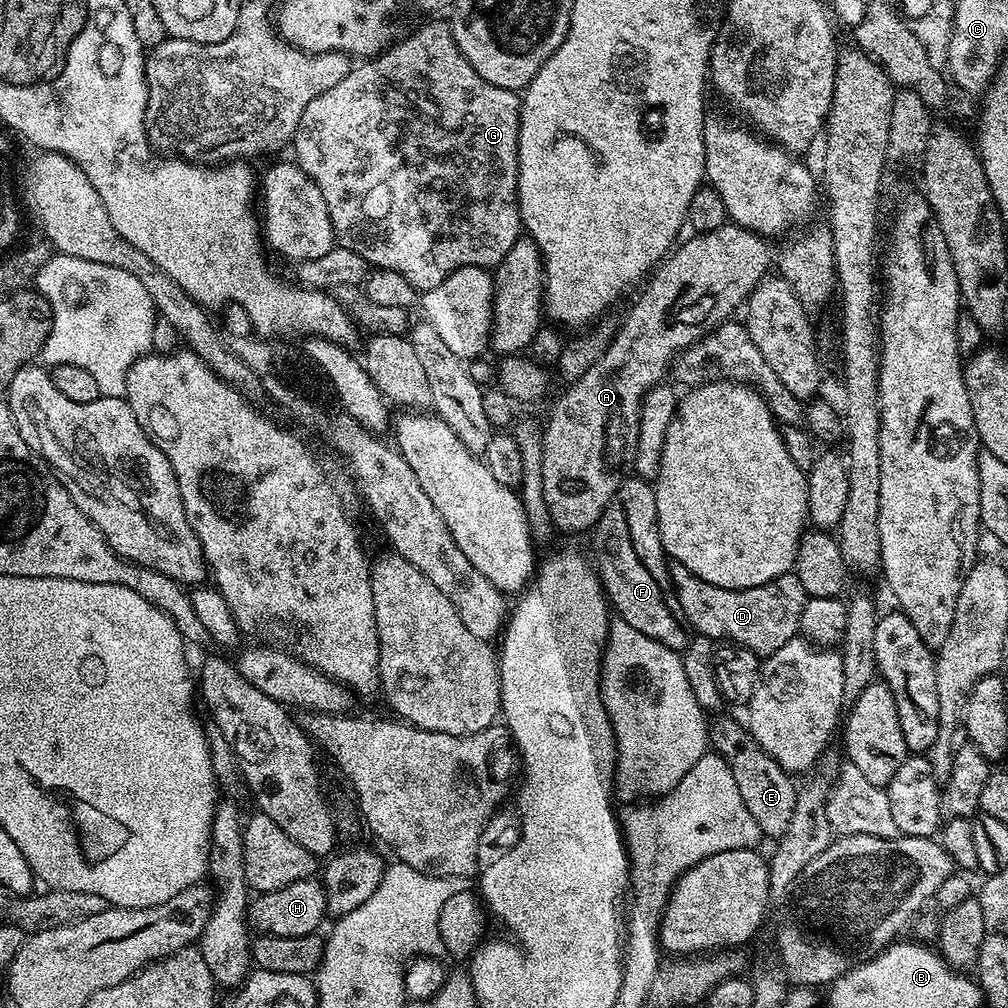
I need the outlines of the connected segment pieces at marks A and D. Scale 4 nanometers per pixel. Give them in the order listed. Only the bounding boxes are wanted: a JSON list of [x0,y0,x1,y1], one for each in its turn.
[[542,222,774,532],[668,562,810,658]]

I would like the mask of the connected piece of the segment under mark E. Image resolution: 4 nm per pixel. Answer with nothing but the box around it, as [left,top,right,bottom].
[710,716,798,838]

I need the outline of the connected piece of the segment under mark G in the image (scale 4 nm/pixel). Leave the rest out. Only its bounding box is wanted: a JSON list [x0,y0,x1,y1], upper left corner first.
[294,18,522,294]

